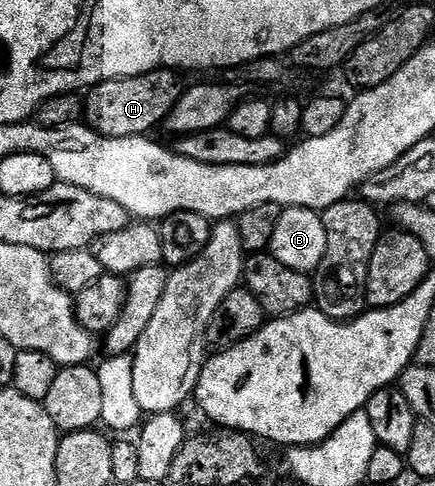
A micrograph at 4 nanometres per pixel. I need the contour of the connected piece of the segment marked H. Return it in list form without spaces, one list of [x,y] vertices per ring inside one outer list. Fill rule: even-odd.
[[[161,67],[147,75],[109,79],[89,88],[84,95],[84,123],[90,130],[109,139],[137,135],[149,136],[153,127],[161,128],[180,101],[184,82],[177,70]]]

